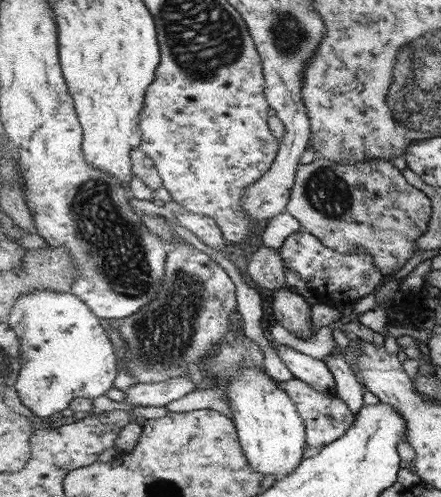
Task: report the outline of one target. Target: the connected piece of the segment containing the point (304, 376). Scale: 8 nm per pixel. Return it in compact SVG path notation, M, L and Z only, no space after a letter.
M270 334L265 337L295 378L310 384L321 394L335 395L336 379L324 360L313 358L296 349L281 345Z

